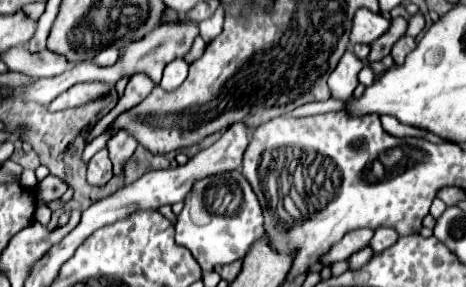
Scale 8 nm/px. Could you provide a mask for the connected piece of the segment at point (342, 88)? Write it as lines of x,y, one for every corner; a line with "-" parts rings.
346,49
338,67
330,73
328,87
332,91
334,99
350,99
352,91
358,87
358,71
364,67
364,63

